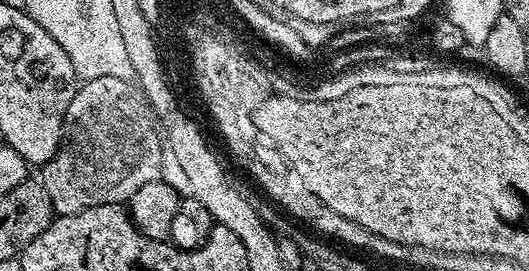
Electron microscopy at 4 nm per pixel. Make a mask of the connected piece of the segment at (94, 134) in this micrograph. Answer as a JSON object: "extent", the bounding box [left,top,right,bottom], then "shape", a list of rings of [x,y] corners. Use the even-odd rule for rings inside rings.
{"extent":[42,77,166,215],"shape":[[[122,77],[90,79],[77,88],[64,116],[64,135],[60,149],[42,166],[42,180],[50,195],[52,212],[56,215],[77,213],[90,207],[119,205],[132,200],[134,191],[146,183],[161,180],[166,145],[147,98],[131,80]]]}

